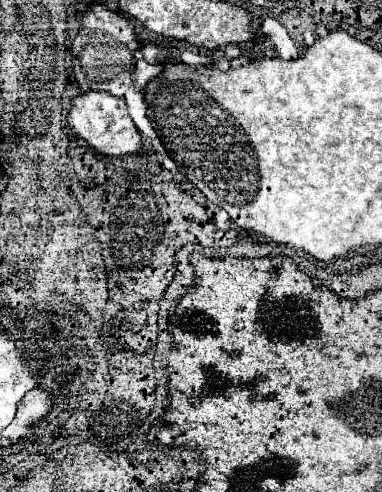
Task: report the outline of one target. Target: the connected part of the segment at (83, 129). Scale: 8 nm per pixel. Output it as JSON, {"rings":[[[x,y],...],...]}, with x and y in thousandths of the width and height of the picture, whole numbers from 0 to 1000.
{"rings":[[[230,185],[188,201],[188,217],[173,242],[178,258],[194,266],[194,278],[225,287],[246,307],[277,319],[325,319],[366,311],[372,303],[372,274],[356,262],[346,238],[335,234],[330,209],[319,197],[298,197],[267,185]]]}

